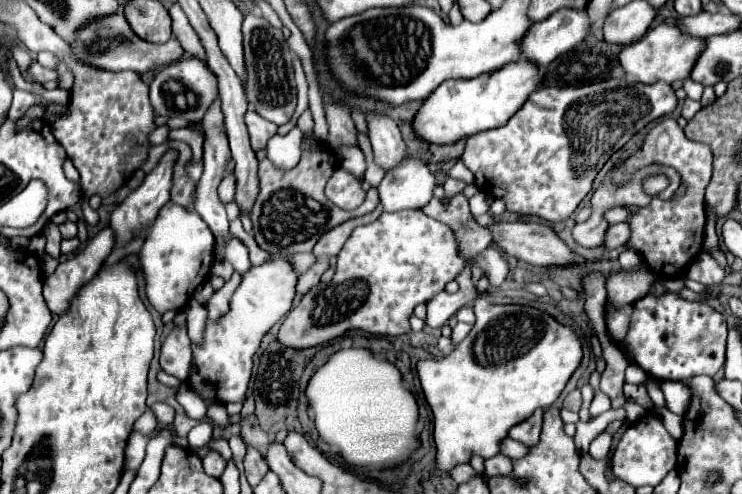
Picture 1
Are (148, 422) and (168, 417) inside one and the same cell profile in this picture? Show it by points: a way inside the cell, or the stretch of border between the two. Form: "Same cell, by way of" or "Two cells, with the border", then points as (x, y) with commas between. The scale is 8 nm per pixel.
Two cells, with the border (149, 407), (156, 414), (159, 424)

